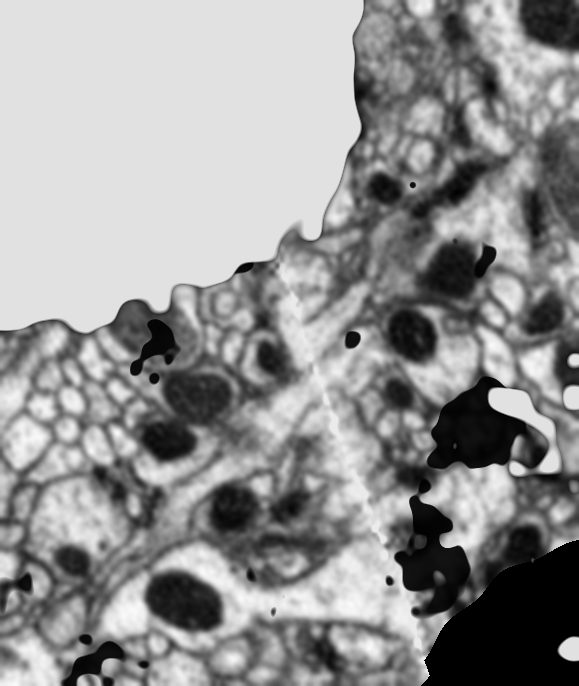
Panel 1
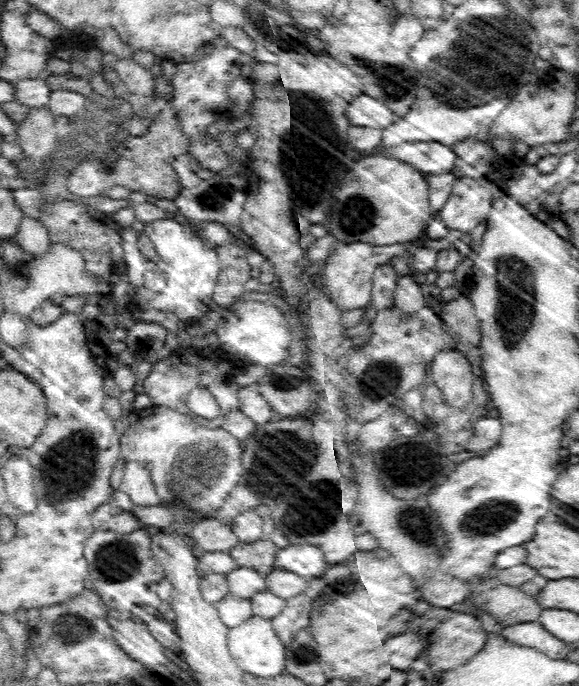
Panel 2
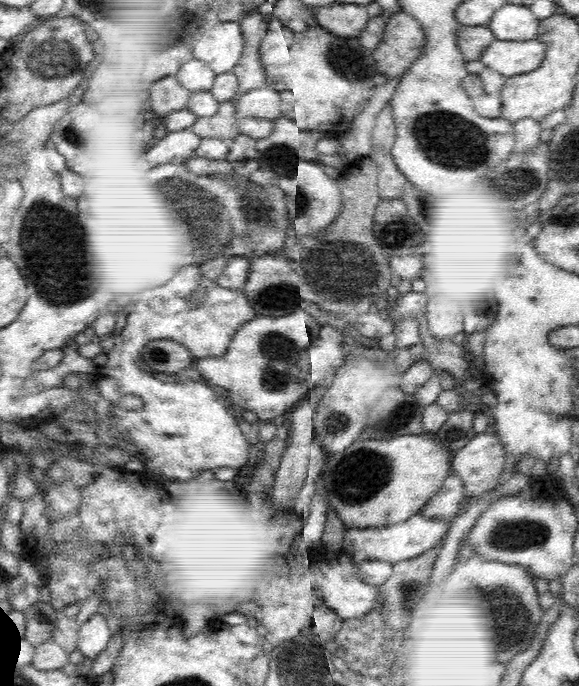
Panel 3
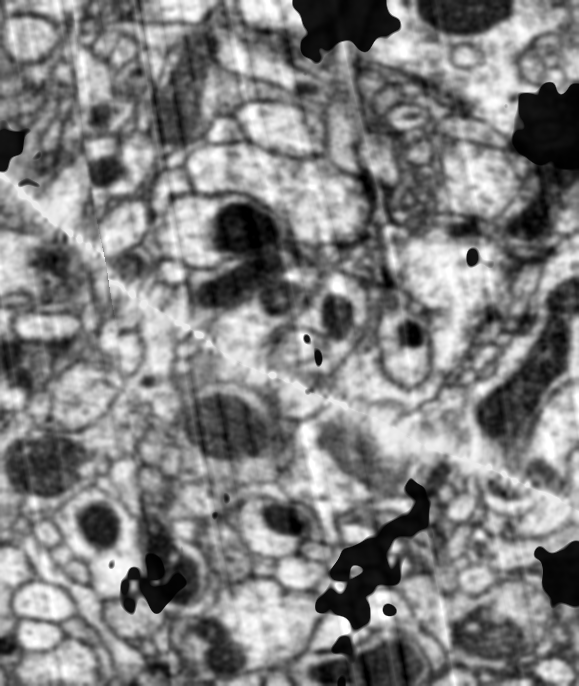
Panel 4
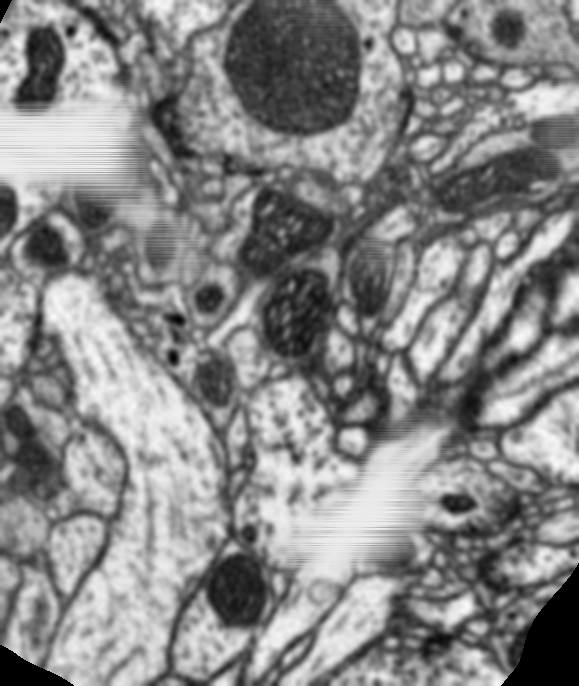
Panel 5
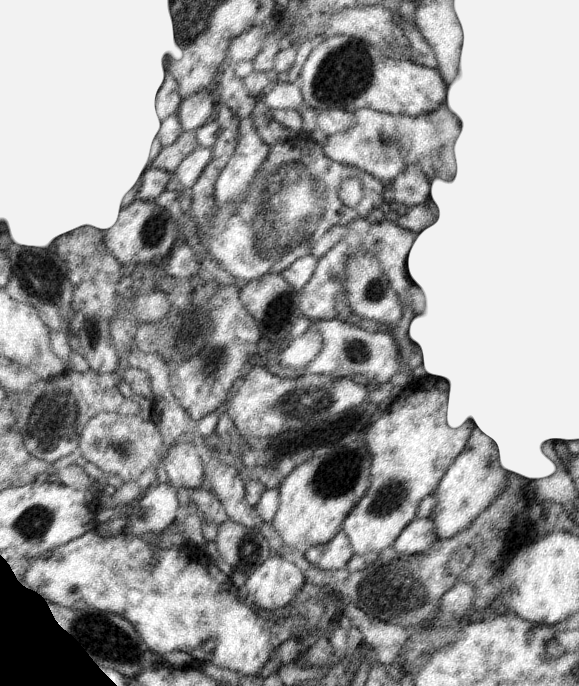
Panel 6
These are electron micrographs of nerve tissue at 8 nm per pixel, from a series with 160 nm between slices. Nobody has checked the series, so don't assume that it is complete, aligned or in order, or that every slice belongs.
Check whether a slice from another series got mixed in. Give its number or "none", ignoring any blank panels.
5

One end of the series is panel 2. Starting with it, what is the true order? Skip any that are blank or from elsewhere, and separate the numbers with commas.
2, 1, 3, 4, 6

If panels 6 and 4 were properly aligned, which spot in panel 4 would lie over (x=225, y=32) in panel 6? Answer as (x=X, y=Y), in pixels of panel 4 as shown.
(x=482, y=597)

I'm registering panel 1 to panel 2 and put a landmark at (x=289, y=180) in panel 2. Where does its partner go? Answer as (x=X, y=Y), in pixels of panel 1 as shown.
(x=438, y=245)

